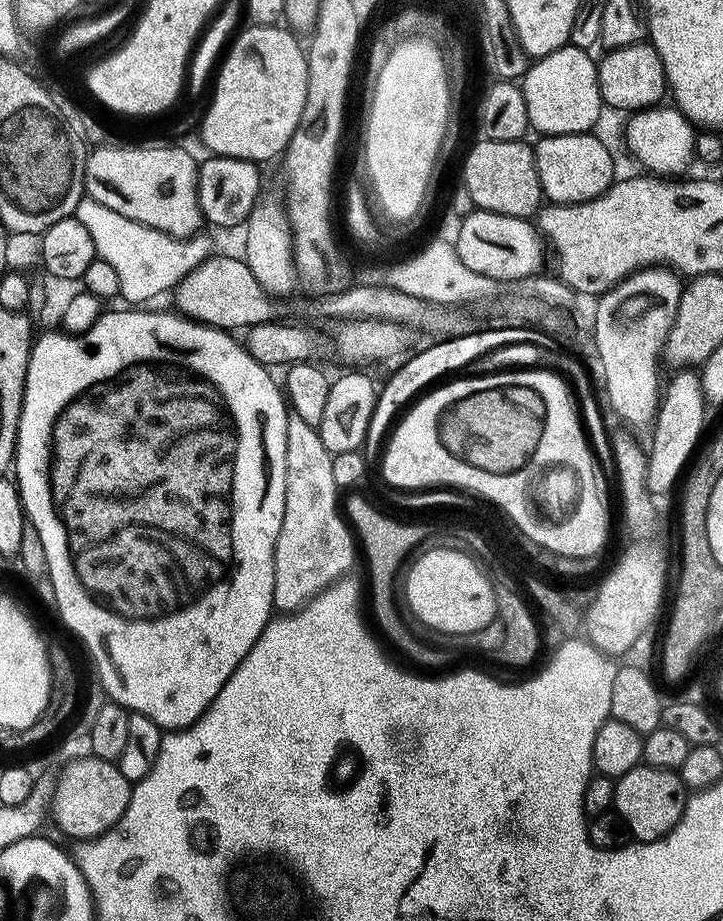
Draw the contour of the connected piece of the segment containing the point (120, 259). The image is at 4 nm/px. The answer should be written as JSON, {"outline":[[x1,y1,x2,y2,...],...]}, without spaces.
{"outline":[[91,198,80,201,74,213,74,219,82,222,82,226,86,226,96,247,97,257,108,262,110,266,114,266,120,283,120,296,128,299,132,303,129,305,132,306,143,305,140,304,143,300,152,300,155,296,162,295,164,291,167,293,175,289,176,283,190,269,201,264,210,255,207,242,200,240,201,238,185,240,168,238,163,241,164,256,156,256,155,250,152,249,152,239,154,239,152,229,118,214,118,210,110,210,110,206]]}

